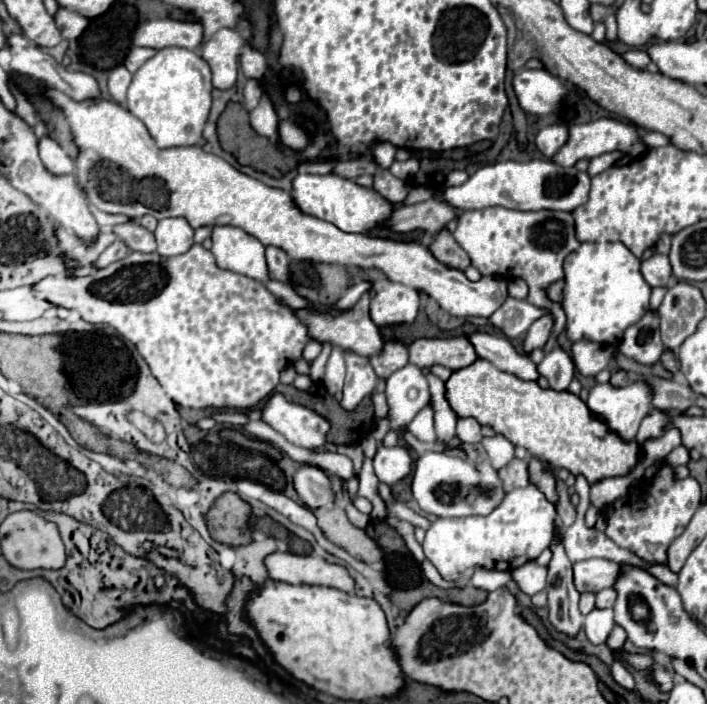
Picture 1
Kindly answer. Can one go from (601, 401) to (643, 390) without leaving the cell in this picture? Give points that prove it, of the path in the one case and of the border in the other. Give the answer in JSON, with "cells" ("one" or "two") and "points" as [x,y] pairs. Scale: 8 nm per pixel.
{"cells":"one","points":[[599,404],[620,403]]}

